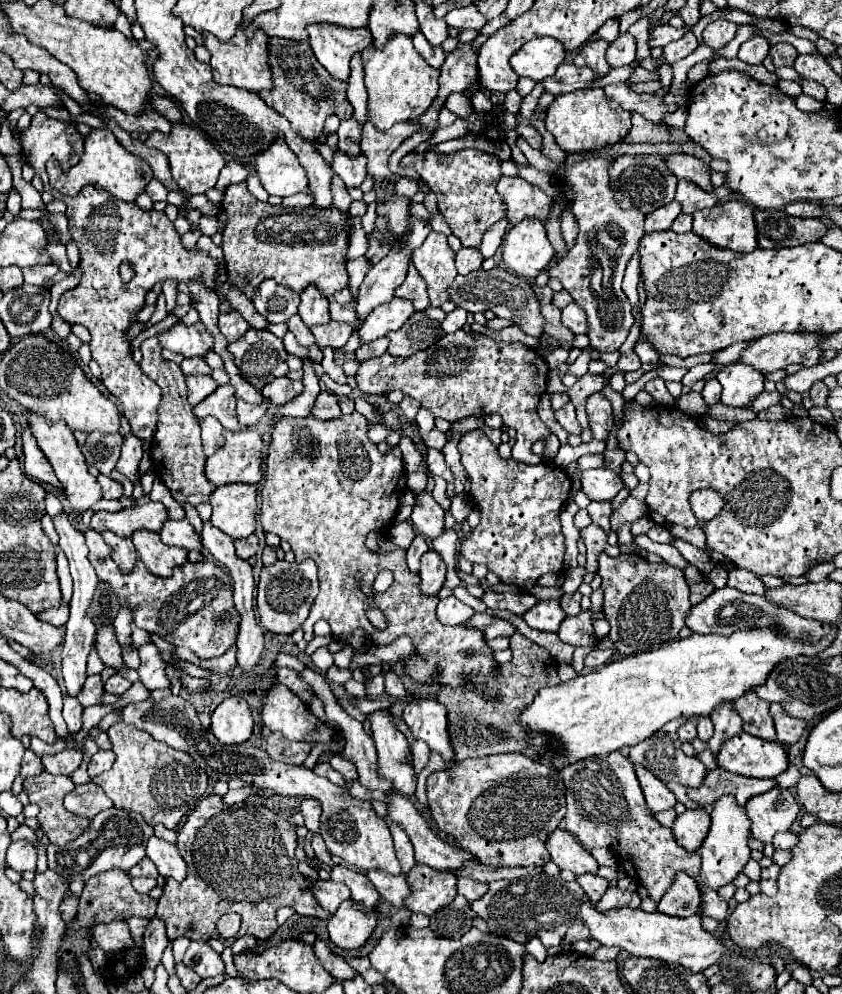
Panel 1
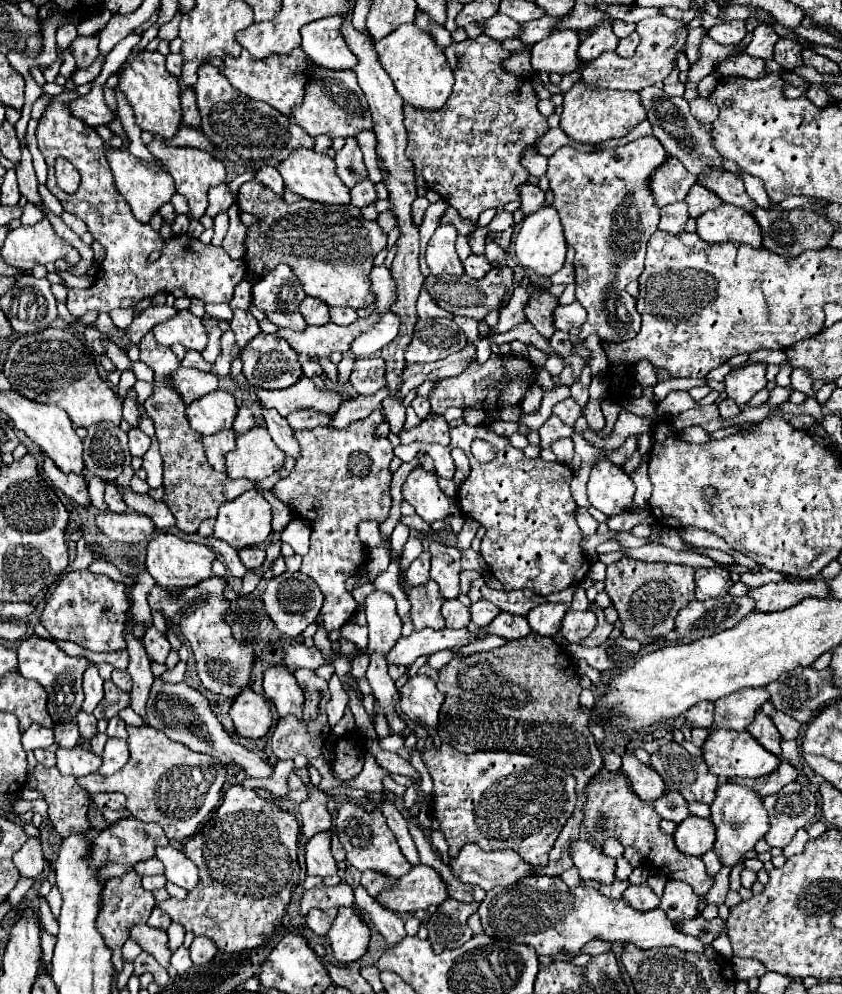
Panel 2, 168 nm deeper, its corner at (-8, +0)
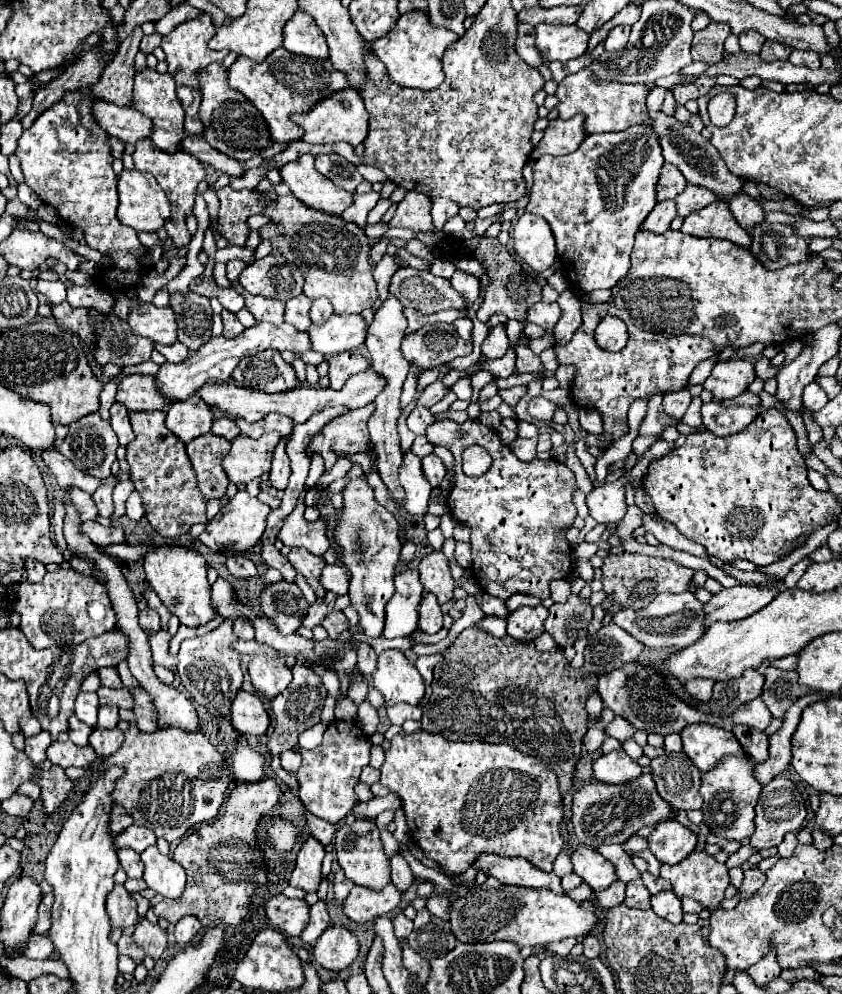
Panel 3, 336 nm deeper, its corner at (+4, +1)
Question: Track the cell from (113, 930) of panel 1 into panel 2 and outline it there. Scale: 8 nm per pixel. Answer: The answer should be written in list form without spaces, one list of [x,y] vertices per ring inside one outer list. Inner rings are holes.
[[[137,924],[131,928],[131,938],[141,944],[145,952],[149,952],[163,968],[169,966],[171,950],[169,950],[169,938],[167,932],[161,928],[149,928],[147,924]]]

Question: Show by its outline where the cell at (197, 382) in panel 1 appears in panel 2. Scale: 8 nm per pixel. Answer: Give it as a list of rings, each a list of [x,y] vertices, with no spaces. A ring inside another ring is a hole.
[[[179,366],[173,374],[169,374],[167,382],[173,390],[177,390],[177,394],[185,404],[191,404],[193,400],[219,388],[219,380],[213,372],[201,372],[183,366]]]

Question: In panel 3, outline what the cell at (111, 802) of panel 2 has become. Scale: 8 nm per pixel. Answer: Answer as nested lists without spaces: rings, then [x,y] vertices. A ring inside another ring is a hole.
[[[113,805],[113,809],[111,809],[111,819],[109,819],[109,829],[111,829],[111,833],[113,833],[113,835],[115,835],[115,833],[121,833],[121,831],[127,829],[131,823],[133,823],[131,815],[125,813],[125,809],[123,809],[121,805]]]

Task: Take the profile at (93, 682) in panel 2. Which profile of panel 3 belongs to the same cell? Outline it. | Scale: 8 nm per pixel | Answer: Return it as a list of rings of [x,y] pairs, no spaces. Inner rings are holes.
[[[79,691],[77,699],[75,699],[75,715],[95,727],[97,723],[97,709],[99,709],[99,701],[97,701],[97,693],[85,693],[85,691]]]

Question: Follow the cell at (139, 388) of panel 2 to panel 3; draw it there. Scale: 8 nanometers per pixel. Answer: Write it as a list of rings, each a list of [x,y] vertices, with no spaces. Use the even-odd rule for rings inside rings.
[[[122,481],[116,484],[113,490],[115,509],[112,518],[119,518],[125,514],[125,502],[134,490],[132,481]]]

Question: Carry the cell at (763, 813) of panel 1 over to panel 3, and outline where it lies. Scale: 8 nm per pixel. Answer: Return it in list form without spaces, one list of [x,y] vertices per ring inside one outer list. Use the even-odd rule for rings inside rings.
[[[775,777],[769,785],[765,785],[761,789],[761,797],[757,801],[757,807],[755,807],[755,821],[757,821],[757,829],[753,833],[753,837],[749,839],[749,843],[761,851],[761,849],[767,849],[767,847],[775,847],[783,841],[783,835],[787,831],[797,831],[801,829],[801,823],[805,819],[805,803],[801,799],[801,793],[795,789],[793,781],[789,781],[787,777]]]

